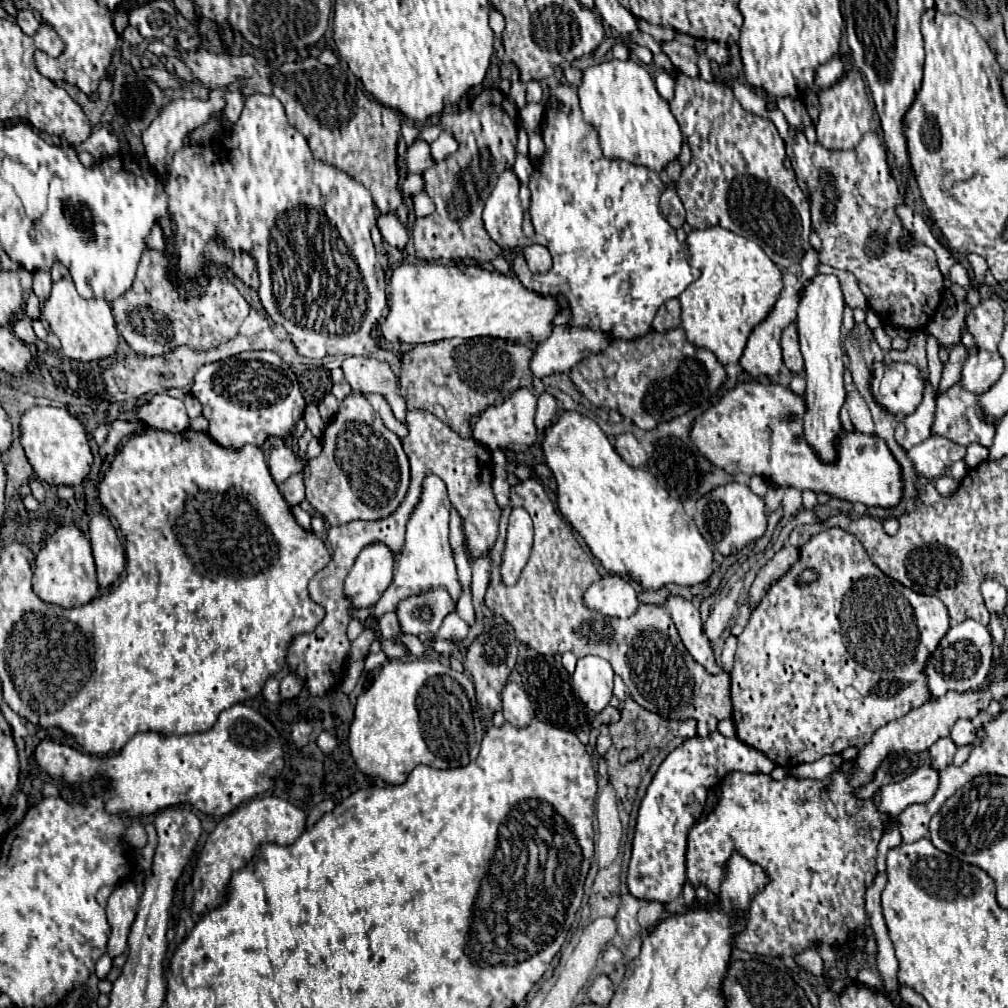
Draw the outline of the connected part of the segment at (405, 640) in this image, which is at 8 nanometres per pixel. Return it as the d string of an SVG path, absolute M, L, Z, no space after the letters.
M401 635L399 639L395 639L395 643L405 645L405 647L413 653L413 657L423 657L425 643L423 643L423 639L419 639L417 635Z

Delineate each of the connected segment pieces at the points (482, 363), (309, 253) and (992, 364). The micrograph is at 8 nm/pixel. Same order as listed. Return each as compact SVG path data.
M497 337L421 343L401 357L399 389L407 403L407 411L429 411L457 435L473 437L469 425L473 415L481 415L491 405L501 405L517 389L533 391L535 375L529 367L533 353L533 347L507 343Z
M261 93L251 95L237 125L224 133L223 147L219 143L215 147L183 145L167 171L165 193L169 215L175 223L171 257L179 283L203 277L203 247L209 241L221 241L223 247L235 253L249 253L255 259L261 279L261 303L267 315L285 327L297 353L309 359L323 359L327 355L373 355L377 351L377 341L371 337L371 331L377 329L383 319L383 309L387 307L385 273L369 235L379 215L377 207L363 185L357 185L357 181L337 167L313 159L307 139L289 125L277 97Z
M977 349L975 355L969 355L963 373L961 385L973 393L985 393L1003 373L1003 357L999 351L991 353L985 349Z

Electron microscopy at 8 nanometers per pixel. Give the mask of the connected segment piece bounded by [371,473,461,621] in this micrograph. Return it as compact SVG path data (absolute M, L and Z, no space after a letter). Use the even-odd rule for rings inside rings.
M433 473L425 475L419 503L415 505L407 521L405 547L397 555L393 583L387 587L387 591L371 609L371 617L375 621L379 621L379 617L383 617L385 613L395 611L397 601L401 601L401 597L409 597L413 593L421 593L431 587L445 587L453 599L459 599L461 585L457 581L457 567L453 561L453 549L449 545L449 507L451 507L451 501L447 497L445 483Z

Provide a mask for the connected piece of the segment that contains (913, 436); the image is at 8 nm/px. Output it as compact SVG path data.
M927 381L921 405L915 409L915 413L901 417L895 431L895 439L901 443L903 449L911 449L913 445L929 439L933 417L935 417L935 395Z

